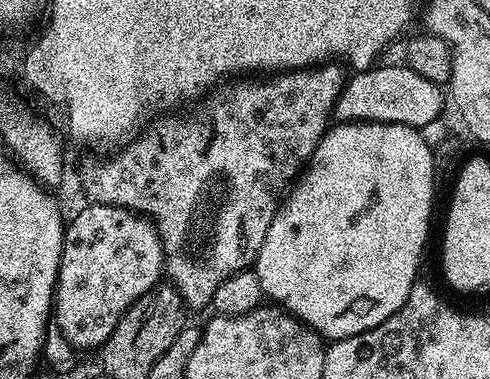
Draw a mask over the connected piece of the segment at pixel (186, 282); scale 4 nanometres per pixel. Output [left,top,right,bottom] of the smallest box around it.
[83,62,345,309]

